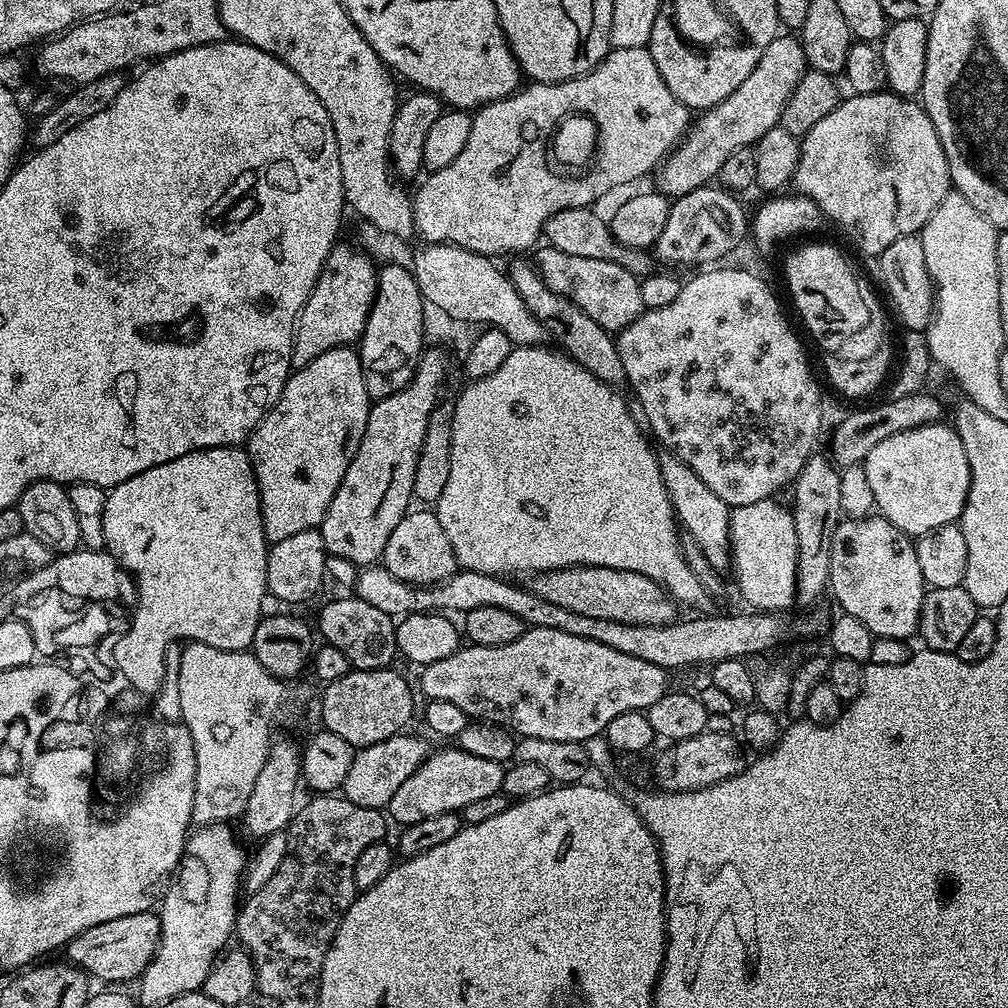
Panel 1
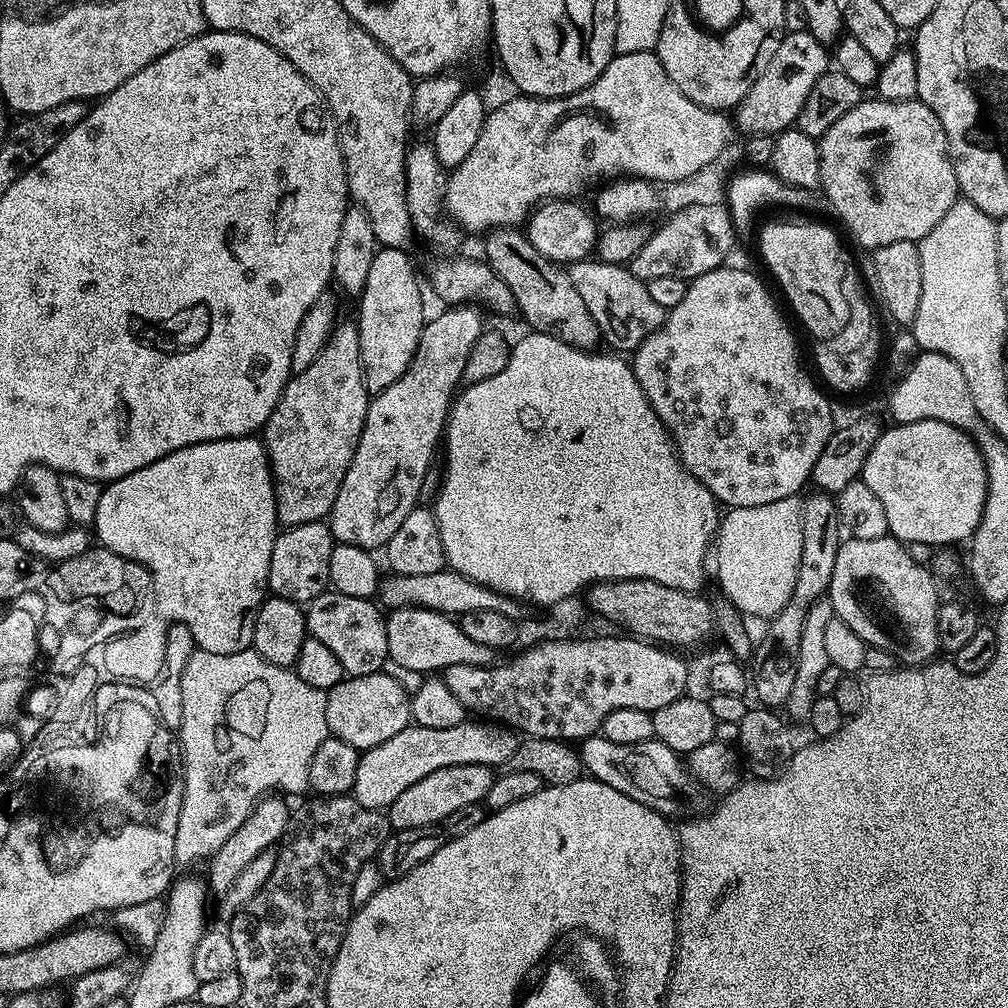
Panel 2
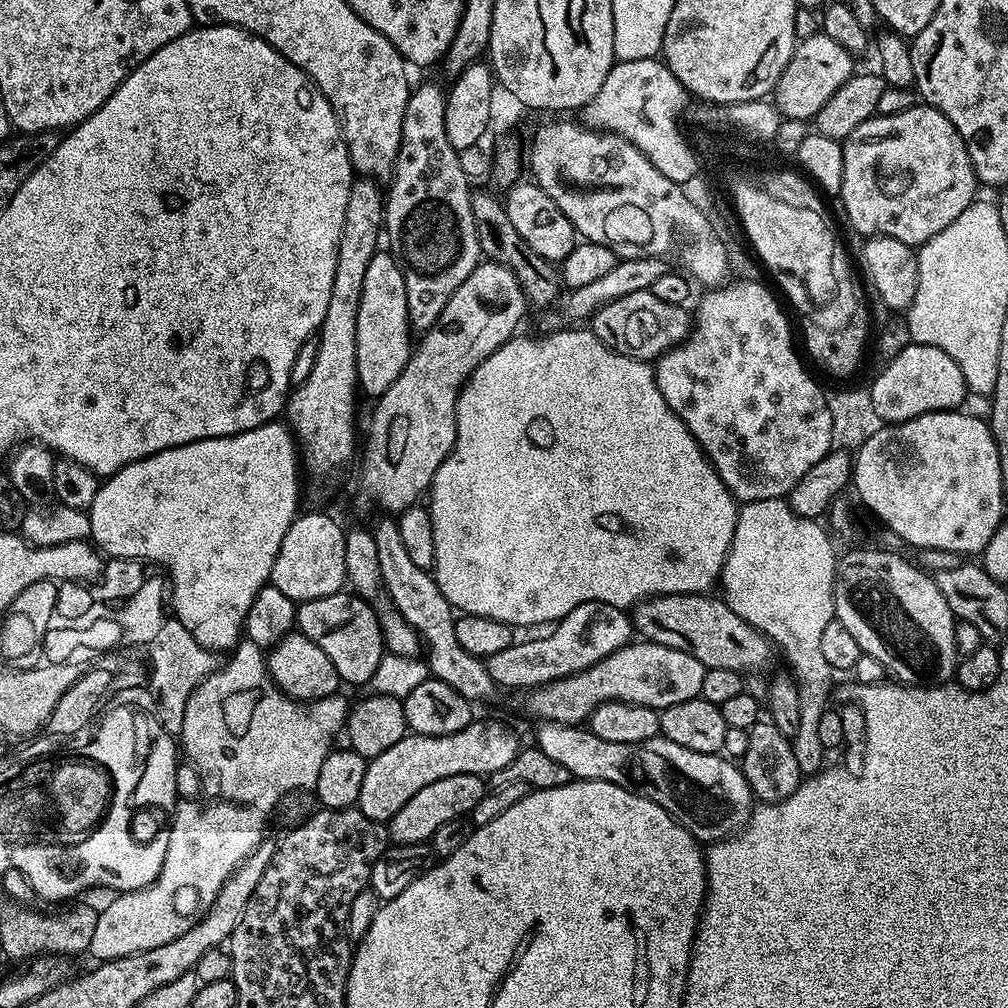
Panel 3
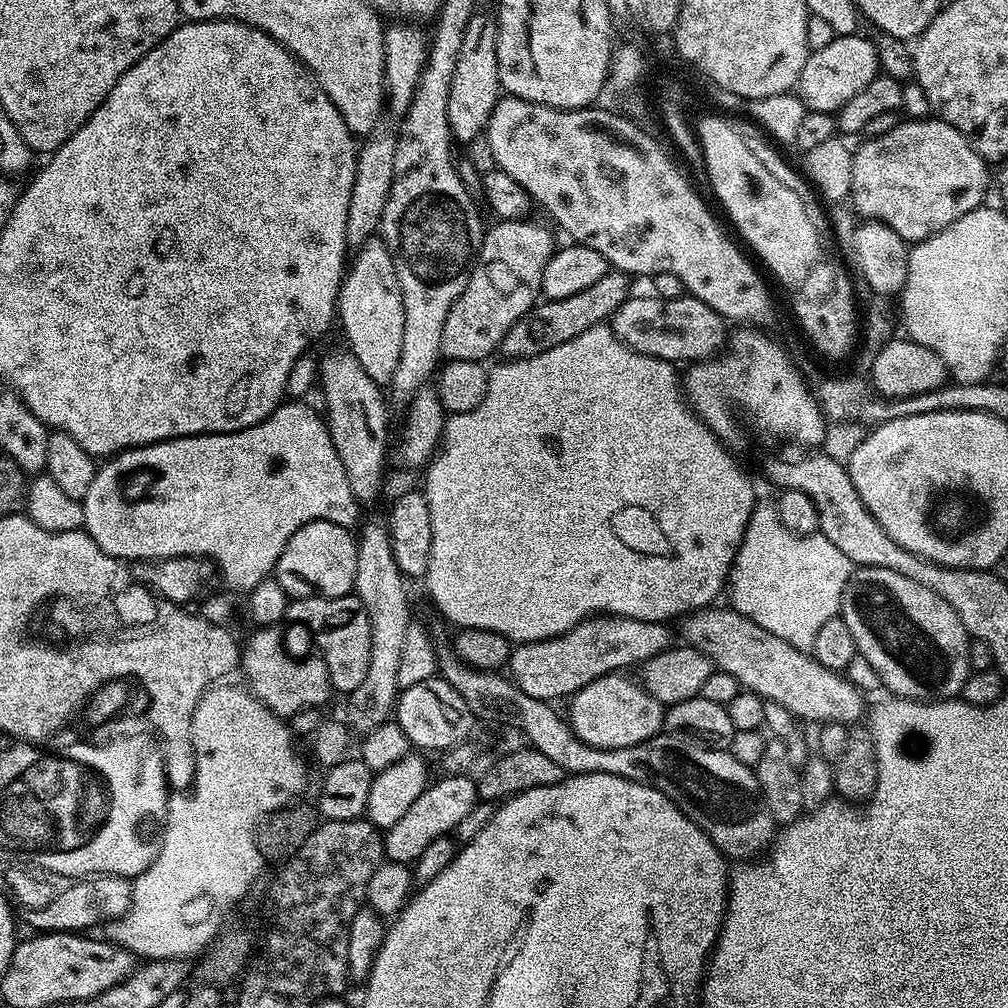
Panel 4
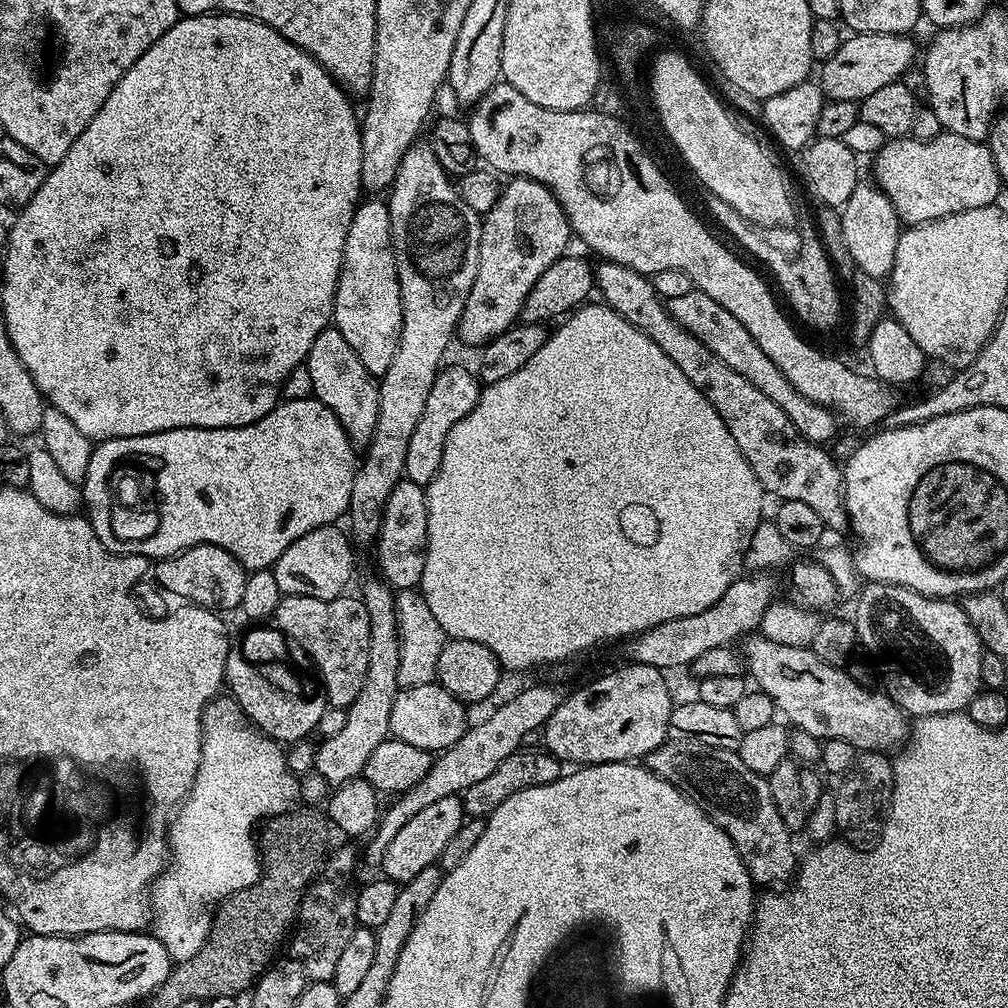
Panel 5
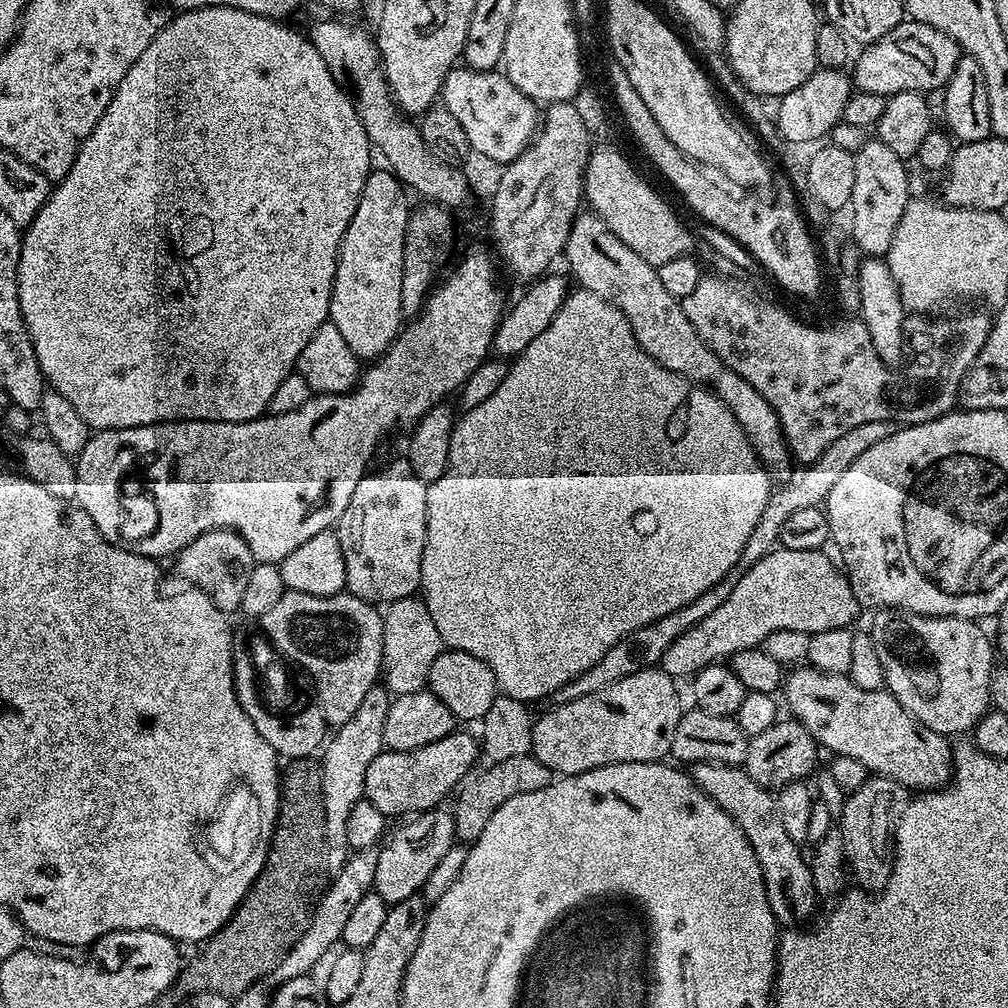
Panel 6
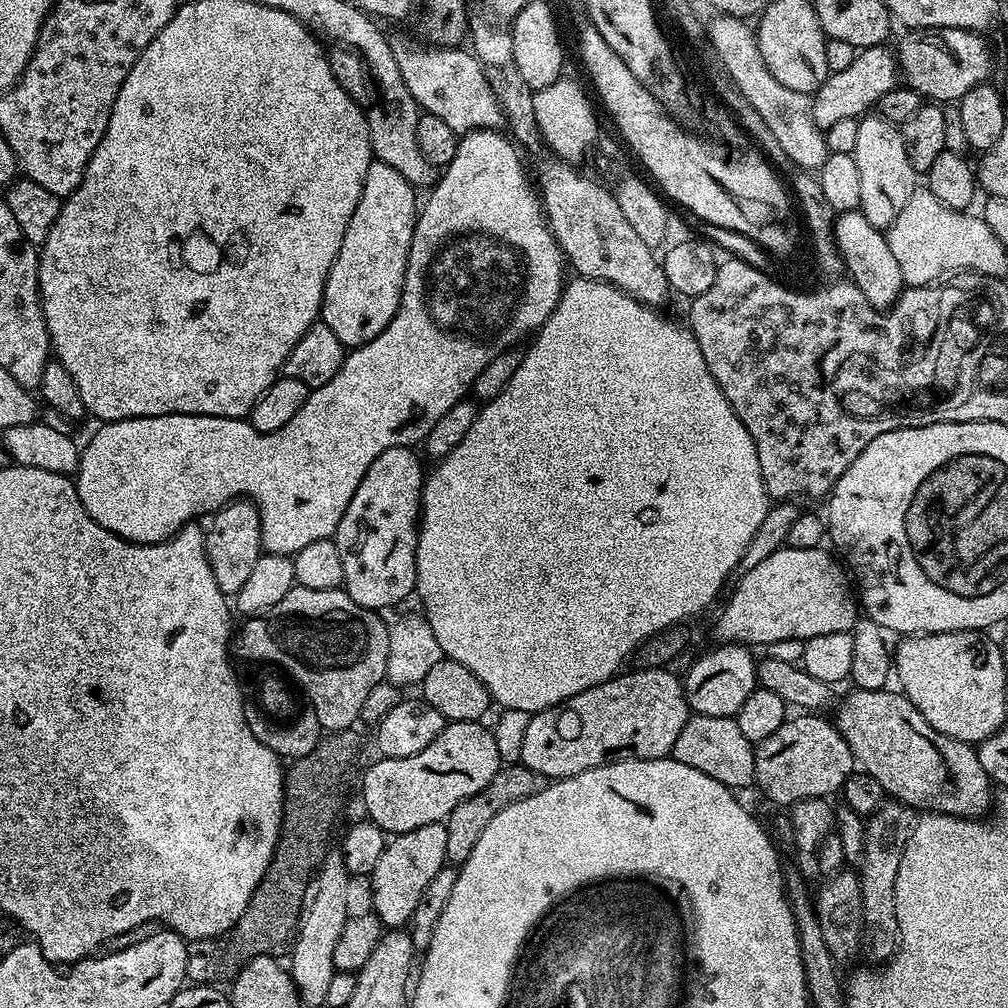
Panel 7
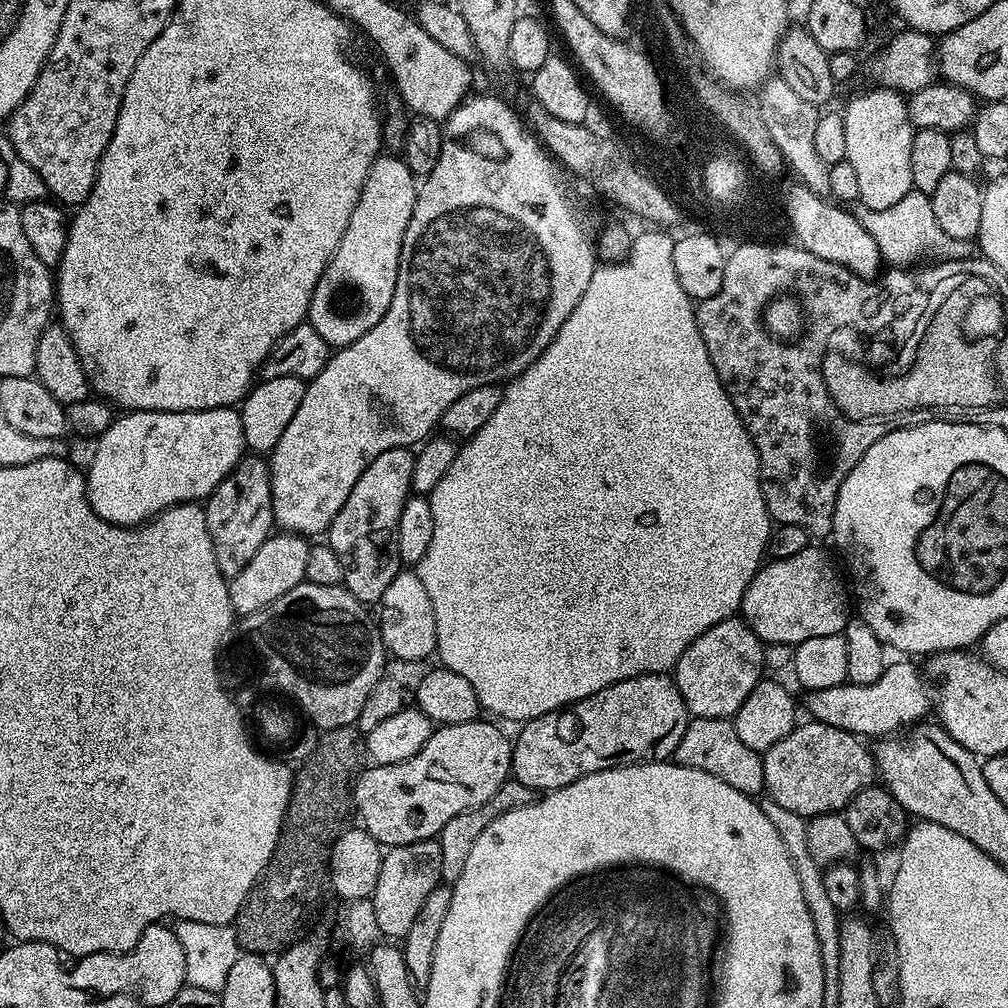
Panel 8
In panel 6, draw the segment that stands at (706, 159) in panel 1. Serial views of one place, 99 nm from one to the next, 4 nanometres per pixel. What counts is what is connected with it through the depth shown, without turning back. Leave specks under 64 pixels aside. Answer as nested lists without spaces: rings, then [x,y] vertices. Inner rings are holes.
[[[905,18],[901,24],[894,26],[894,30],[890,30],[890,34],[882,34],[882,38],[878,38],[872,44],[863,45],[859,51],[860,57],[857,60],[855,57],[850,68],[850,79],[853,85],[861,92],[882,94],[885,98],[899,92],[928,93],[936,88],[943,88],[962,59],[960,45],[955,44],[946,34],[942,34],[942,30],[934,30],[929,24],[911,18]]]

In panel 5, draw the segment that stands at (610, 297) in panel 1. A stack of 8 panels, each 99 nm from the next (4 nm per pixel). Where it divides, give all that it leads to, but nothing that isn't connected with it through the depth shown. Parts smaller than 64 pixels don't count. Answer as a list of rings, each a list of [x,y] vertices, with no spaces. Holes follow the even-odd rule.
[[[695,290],[684,295],[683,298],[667,301],[667,306],[670,315],[690,335],[696,336],[698,342],[702,342],[710,351],[718,354],[718,358],[722,362],[726,362],[726,366],[738,370],[738,374],[742,374],[747,380],[754,382],[754,386],[758,386],[758,390],[762,390],[762,394],[766,394],[774,402],[778,402],[778,406],[782,406],[782,410],[786,414],[786,418],[790,418],[790,422],[794,422],[794,426],[807,440],[823,445],[828,442],[824,440],[830,439],[835,434],[836,420],[838,421],[837,413],[830,408],[823,408],[821,404],[810,402],[798,390],[794,390],[794,386],[790,386],[790,382],[782,374],[782,370],[778,370],[778,366],[774,366],[774,362],[770,362],[770,358],[766,358],[766,354],[762,354],[758,342],[754,342],[754,338],[750,338],[750,330],[746,330],[746,326],[742,326],[742,322],[738,322],[738,318],[734,318],[734,314],[730,314],[730,310],[726,310],[726,306],[718,306],[718,302],[714,302],[714,298],[710,298],[710,294]]]

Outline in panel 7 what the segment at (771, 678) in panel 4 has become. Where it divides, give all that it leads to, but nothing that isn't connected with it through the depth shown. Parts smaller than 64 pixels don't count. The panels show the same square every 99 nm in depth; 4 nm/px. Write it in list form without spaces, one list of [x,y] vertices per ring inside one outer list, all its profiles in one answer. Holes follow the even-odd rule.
[[[856,688],[840,709],[839,704],[835,709],[835,726],[846,738],[857,765],[869,772],[893,801],[913,810],[983,817],[993,803],[994,792],[975,747],[934,730],[903,694],[890,691]]]

